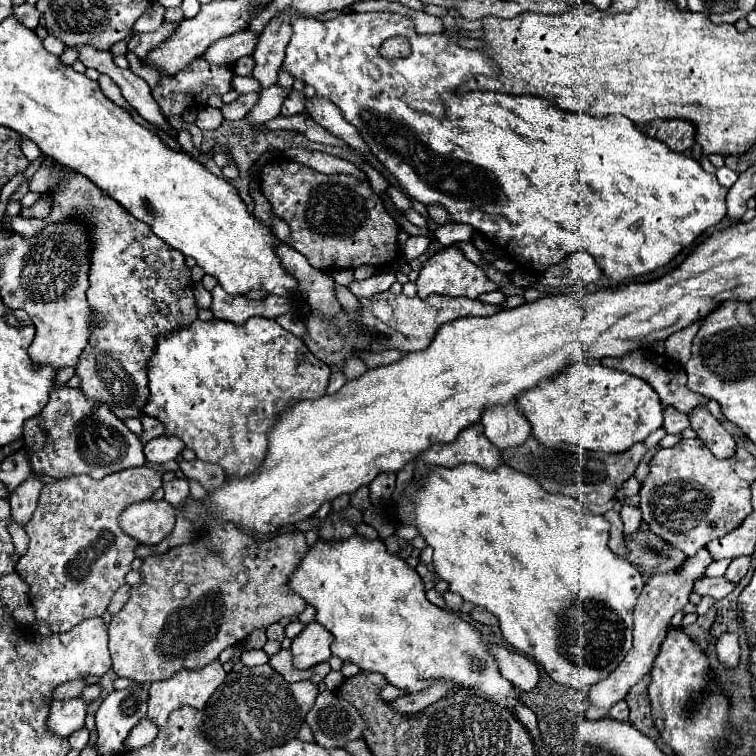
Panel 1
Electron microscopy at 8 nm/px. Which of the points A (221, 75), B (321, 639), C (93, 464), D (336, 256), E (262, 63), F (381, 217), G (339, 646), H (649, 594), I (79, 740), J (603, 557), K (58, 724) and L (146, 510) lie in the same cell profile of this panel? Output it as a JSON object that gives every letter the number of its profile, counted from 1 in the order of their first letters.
{"A":1,"B":2,"C":3,"D":4,"E":5,"F":4,"G":6,"H":7,"I":8,"J":9,"K":10,"L":11}

